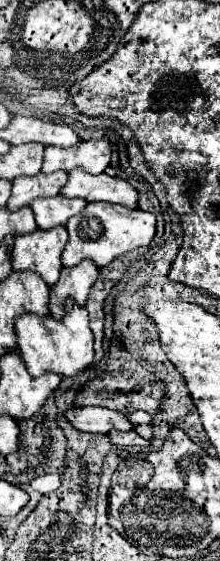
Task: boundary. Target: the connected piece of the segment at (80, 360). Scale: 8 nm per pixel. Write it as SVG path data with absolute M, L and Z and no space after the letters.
M69 305L69 313L65 321L53 321L53 317L33 317L25 315L17 321L17 343L21 345L21 359L27 365L27 371L33 377L41 377L45 373L57 373L61 377L73 377L85 373L93 365L95 349L93 349L93 333L89 329L89 317L85 309L77 309Z

